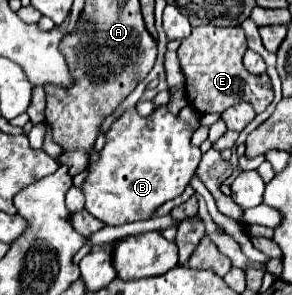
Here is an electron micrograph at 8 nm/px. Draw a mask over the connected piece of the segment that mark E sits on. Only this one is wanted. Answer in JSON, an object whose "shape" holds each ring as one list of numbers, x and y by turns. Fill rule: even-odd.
{"shape":[[201,25,193,27,191,35,185,37,177,49,183,73,185,73,185,95,189,105,205,115,205,113,223,113,225,109,245,101,251,103,255,113,265,111,265,107,273,99,271,79,269,75,253,75,249,73,241,59,247,49,245,33,241,27,213,27]]}

